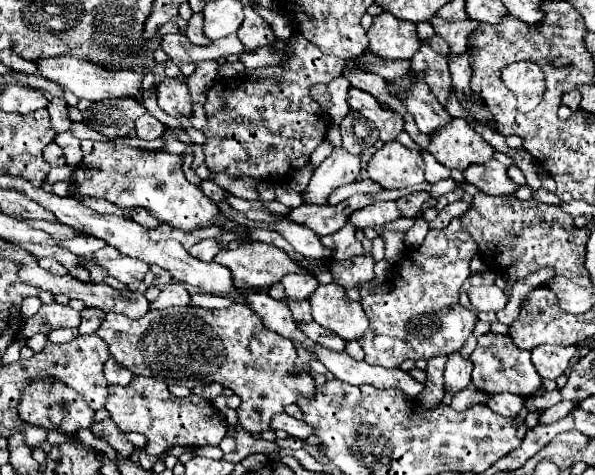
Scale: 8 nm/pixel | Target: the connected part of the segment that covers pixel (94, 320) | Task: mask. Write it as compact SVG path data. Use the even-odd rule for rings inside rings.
M86 307L82 313L82 325L80 325L80 333L94 333L98 327L100 327L100 323L102 323L102 319L104 319L104 311L102 309L90 309L90 307Z

